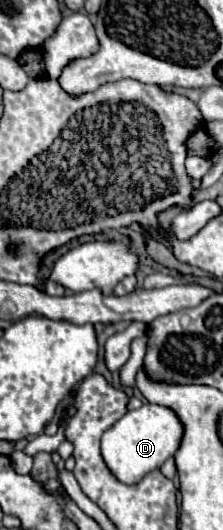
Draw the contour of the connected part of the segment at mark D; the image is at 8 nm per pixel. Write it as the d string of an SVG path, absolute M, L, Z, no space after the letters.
M144 404L138 410L126 412L112 428L102 436L102 458L110 472L124 484L138 484L146 472L158 470L180 446L182 424L178 416L164 406Z

